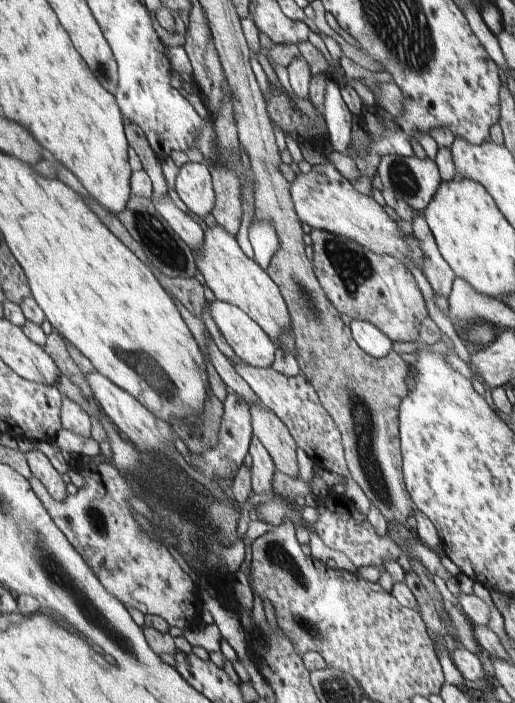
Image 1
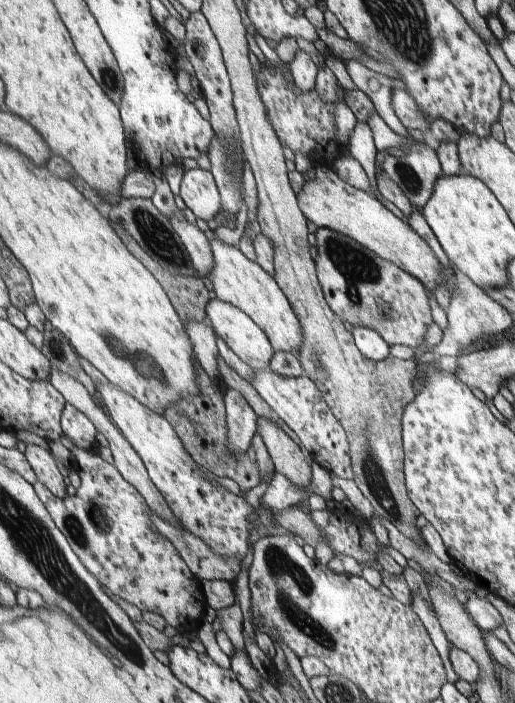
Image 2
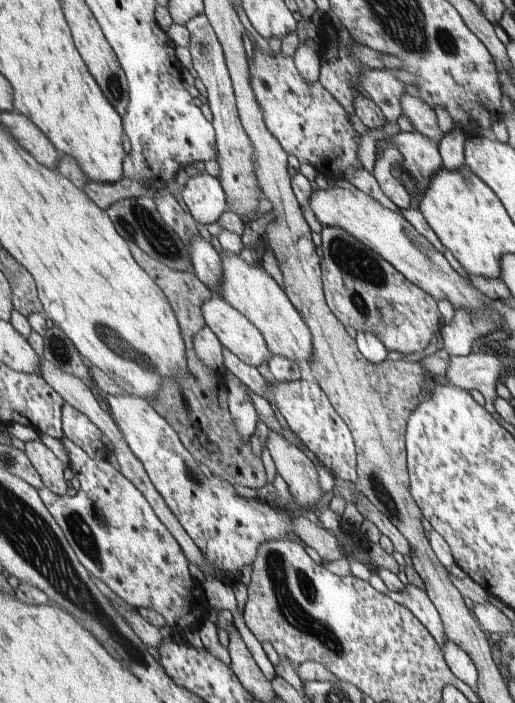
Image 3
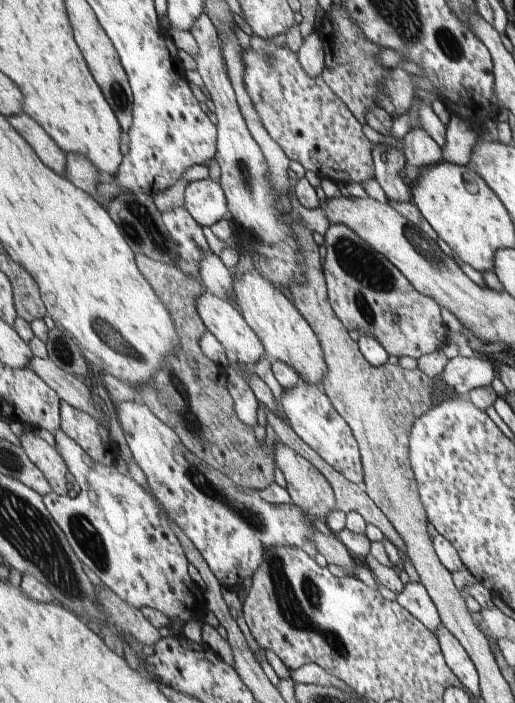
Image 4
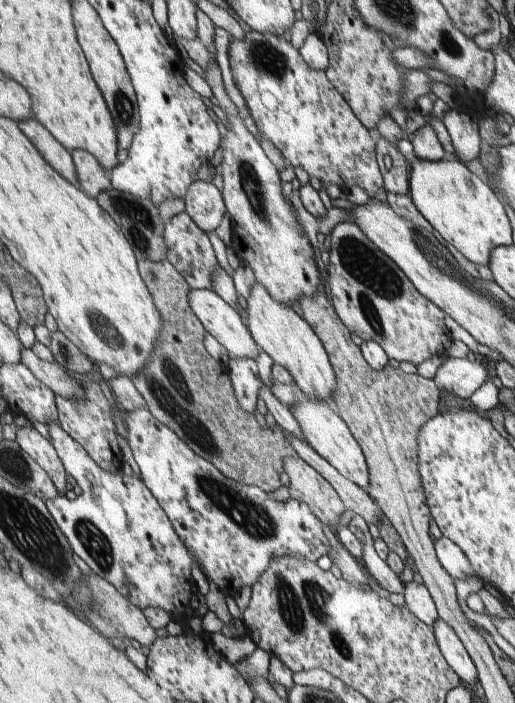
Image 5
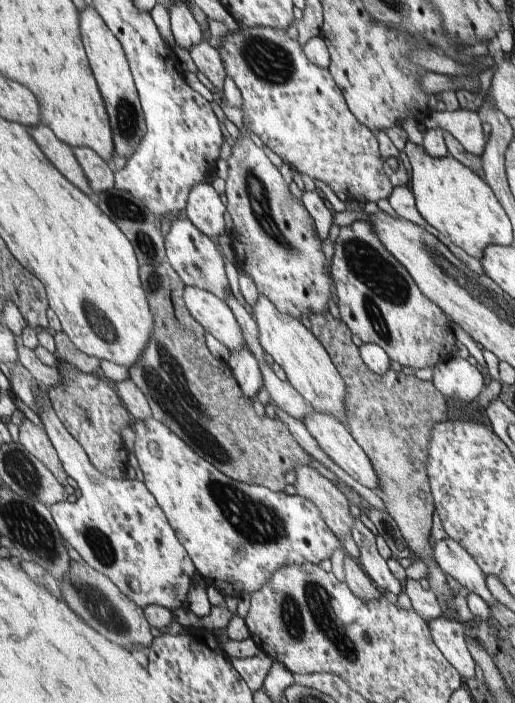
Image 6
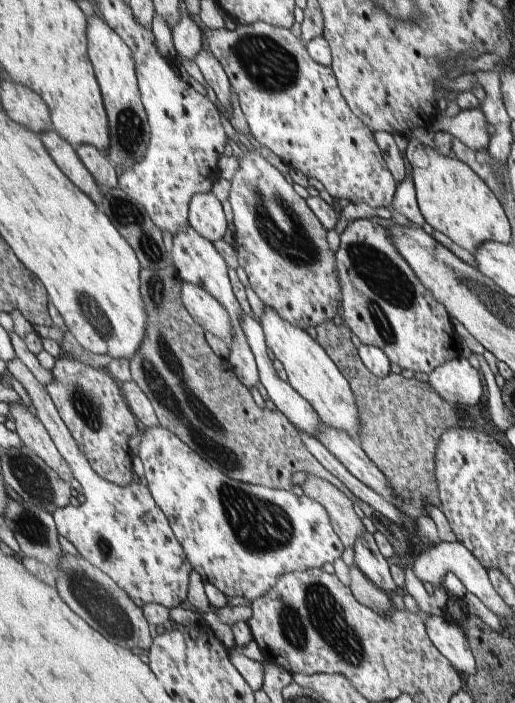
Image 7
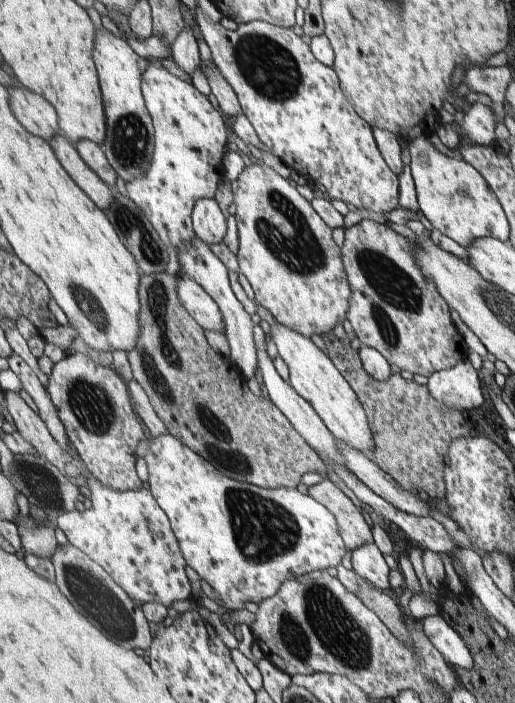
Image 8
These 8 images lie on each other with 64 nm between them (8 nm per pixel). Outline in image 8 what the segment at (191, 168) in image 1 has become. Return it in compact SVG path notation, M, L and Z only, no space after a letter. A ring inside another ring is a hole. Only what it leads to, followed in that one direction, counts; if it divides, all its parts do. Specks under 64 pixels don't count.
M199 200L196 202L194 216L195 234L202 242L211 246L219 244L226 234L226 218L216 204L216 200Z

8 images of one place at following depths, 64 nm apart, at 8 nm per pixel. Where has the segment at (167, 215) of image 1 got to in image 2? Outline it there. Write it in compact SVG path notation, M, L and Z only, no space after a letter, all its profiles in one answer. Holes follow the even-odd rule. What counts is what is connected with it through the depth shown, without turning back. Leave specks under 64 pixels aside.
M172 216L169 221L186 247L194 270L200 278L208 278L212 274L210 270L214 266L214 256L212 256L212 246L210 246L206 234L194 224L190 224L189 221L182 220L178 216Z

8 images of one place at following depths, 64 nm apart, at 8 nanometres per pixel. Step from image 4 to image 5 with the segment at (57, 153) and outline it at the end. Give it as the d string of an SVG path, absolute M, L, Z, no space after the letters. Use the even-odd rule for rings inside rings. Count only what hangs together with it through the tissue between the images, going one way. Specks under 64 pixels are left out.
M36 119L24 120L24 122L19 122L19 128L31 139L31 142L35 144L38 148L40 154L43 155L45 159L64 178L78 186L78 180L76 180L76 167L72 160L71 152L67 147L62 146L60 141L55 138L55 135L47 129L47 127L42 126L40 122Z

